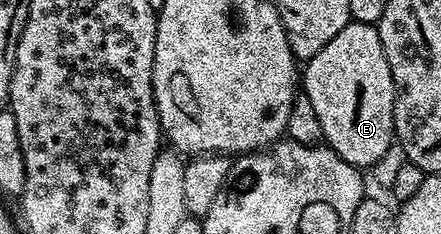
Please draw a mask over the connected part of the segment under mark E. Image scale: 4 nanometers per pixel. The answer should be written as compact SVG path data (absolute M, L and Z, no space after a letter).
M349 22L345 28L338 30L314 58L310 58L302 68L302 92L310 98L322 122L323 143L333 148L342 159L361 170L367 170L376 164L391 148L394 148L396 127L394 126L394 78L390 74L390 62L382 50L382 38L379 27L370 24Z

